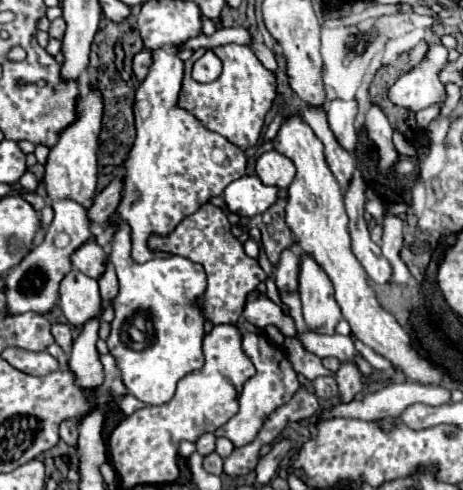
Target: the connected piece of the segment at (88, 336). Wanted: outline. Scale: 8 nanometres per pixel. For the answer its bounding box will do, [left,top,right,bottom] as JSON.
[70,316,104,390]

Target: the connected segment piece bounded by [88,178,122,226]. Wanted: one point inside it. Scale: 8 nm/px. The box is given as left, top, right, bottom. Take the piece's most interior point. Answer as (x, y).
(104, 204)

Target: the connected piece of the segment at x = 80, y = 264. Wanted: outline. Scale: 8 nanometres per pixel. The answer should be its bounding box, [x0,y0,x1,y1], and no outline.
[70,240,106,278]

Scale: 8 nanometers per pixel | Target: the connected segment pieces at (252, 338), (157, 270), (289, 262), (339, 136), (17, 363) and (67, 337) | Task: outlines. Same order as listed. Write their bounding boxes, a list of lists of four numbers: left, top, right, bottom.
[[214,334,300,448],[108,222,206,404],[276,248,300,292],[326,100,356,152],[2,348,58,376],[52,322,72,356]]

